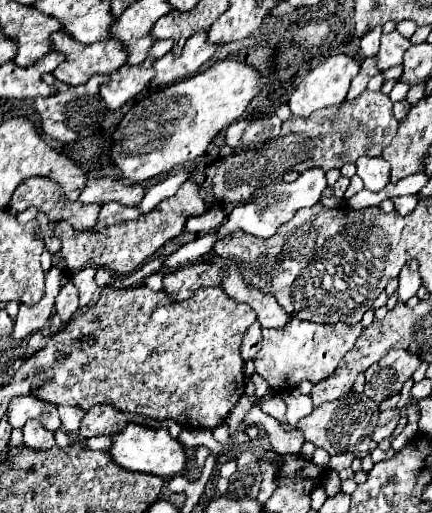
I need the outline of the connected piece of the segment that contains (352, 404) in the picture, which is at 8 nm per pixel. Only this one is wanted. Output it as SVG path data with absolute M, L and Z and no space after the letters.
M347 392L345 396L341 396L337 400L321 404L307 418L299 420L295 426L289 426L286 422L286 404L280 395L273 396L273 400L265 402L260 408L265 414L277 418L281 422L283 430L287 430L287 432L289 430L301 430L305 440L309 440L315 446L327 450L329 456L345 454L345 452L367 452L369 444L371 444L371 434L373 434L373 430L377 426L377 418L379 418L379 406L377 406L377 402L373 402L365 394L357 394L357 392Z

